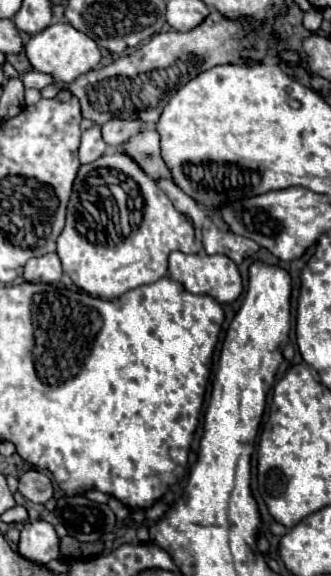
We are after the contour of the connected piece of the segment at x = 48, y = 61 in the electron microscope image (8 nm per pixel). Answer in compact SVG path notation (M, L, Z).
M68 23L48 25L44 31L32 35L32 39L26 43L24 51L26 51L26 57L36 71L50 73L56 81L62 81L62 83L72 83L78 75L88 73L90 69L94 69L100 63L98 45L90 37L86 37L84 33L76 31Z

